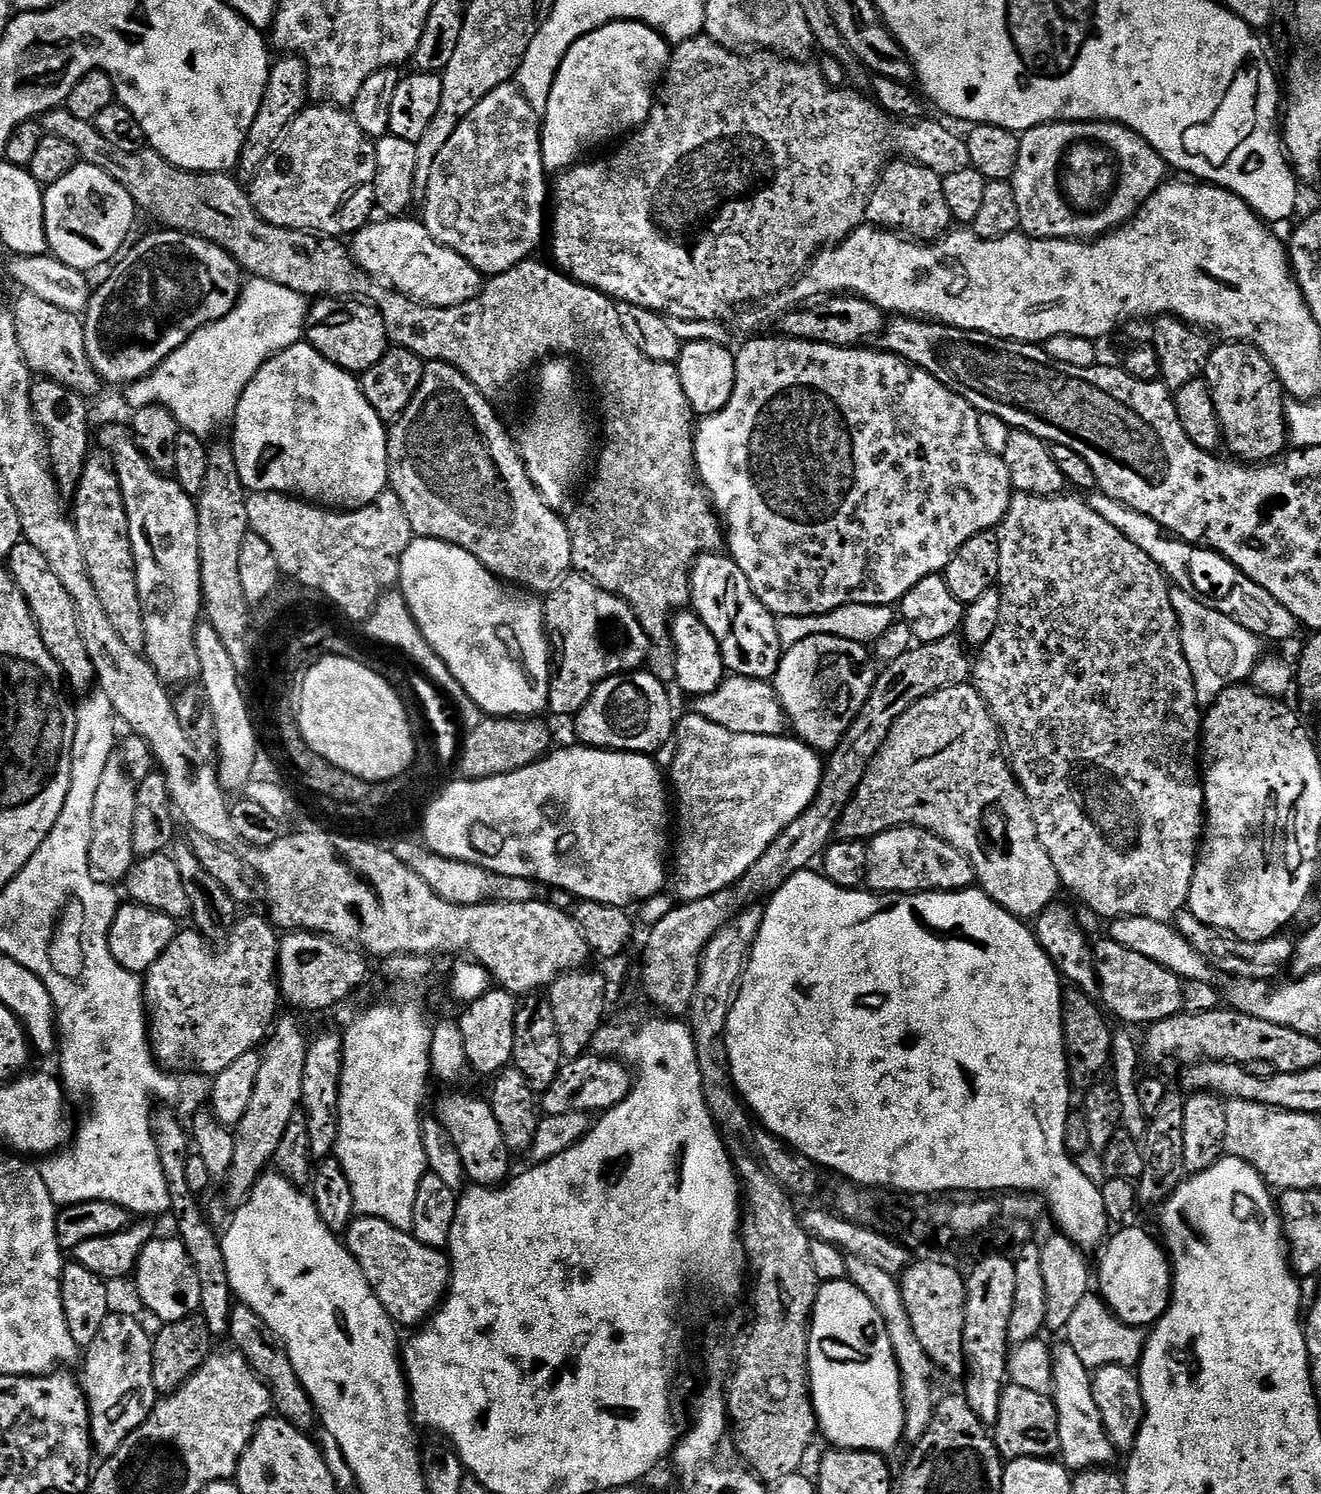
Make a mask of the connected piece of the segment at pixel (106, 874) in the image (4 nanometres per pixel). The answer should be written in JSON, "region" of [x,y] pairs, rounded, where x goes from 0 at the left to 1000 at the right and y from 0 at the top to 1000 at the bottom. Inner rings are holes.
{"region":[[[90,509],[80,511],[74,523],[71,533],[71,541],[69,546],[69,572],[67,576],[70,582],[83,590],[89,590],[96,586],[103,572],[101,569],[101,539],[103,539],[102,523],[95,516]]]}

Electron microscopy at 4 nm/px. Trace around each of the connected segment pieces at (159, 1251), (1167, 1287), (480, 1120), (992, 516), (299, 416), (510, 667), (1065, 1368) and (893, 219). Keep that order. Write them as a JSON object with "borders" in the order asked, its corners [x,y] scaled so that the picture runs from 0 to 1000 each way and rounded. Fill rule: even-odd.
{"borders":[[[[116,828],[115,831],[108,835],[105,843],[103,845],[103,851],[100,853],[100,858],[103,859],[103,863],[108,873],[121,884],[123,886],[131,886],[138,884],[139,882],[148,880],[152,873],[151,859],[147,849],[142,835],[134,828],[121,829]]],[[[863,825],[857,833],[857,838],[836,838],[833,841],[832,867],[840,878],[855,888],[868,890],[874,887],[887,869],[887,847],[879,831],[873,825],[872,827]]],[[[340,730],[339,744],[329,744],[335,755],[342,761],[347,770],[347,775],[350,775],[351,786],[360,794],[379,794],[385,789],[385,776],[386,772],[380,758],[377,756],[377,750],[374,748],[374,743],[369,736],[363,736],[360,734],[354,734],[351,731]]],[[[590,226],[590,228],[569,228],[561,236],[556,236],[557,240],[557,255],[556,256],[556,264],[553,264],[553,269],[546,276],[540,278],[532,279],[529,282],[525,289],[525,302],[527,303],[527,317],[533,327],[536,330],[540,341],[544,343],[547,353],[550,354],[550,367],[556,376],[562,380],[562,384],[567,388],[570,397],[581,406],[582,409],[591,412],[621,412],[626,410],[634,408],[641,404],[671,404],[673,406],[681,405],[684,400],[702,385],[714,384],[715,381],[722,373],[724,369],[734,360],[737,360],[741,356],[752,355],[763,343],[765,336],[768,334],[768,327],[765,323],[765,317],[760,311],[759,305],[754,305],[746,300],[743,296],[743,290],[741,287],[741,280],[743,276],[736,272],[731,266],[728,266],[724,262],[721,262],[713,256],[710,256],[704,250],[693,246],[687,241],[676,238],[675,236],[668,234],[656,236],[656,232],[646,232],[644,233],[636,233],[633,230],[618,230],[613,228],[601,228],[599,226]]],[[[232,229],[201,242],[182,264],[174,288],[179,314],[185,327],[217,330],[251,341],[274,340],[283,336],[294,326],[294,286],[269,254],[267,250],[250,242]]],[[[313,360],[309,367],[304,370],[301,394],[305,397],[307,403],[309,404],[310,408],[315,414],[315,418],[318,420],[319,424],[322,426],[322,430],[333,439],[344,454],[350,458],[353,465],[356,466],[366,478],[372,481],[406,481],[410,479],[409,476],[411,477],[414,475],[416,432],[412,422],[412,406],[405,398],[379,388],[368,379],[365,379],[365,376],[362,376],[362,373],[359,373],[359,371],[350,368],[345,364],[338,364],[334,361],[322,361],[320,360]]],[[[802,898],[802,900],[800,902],[799,900],[796,904],[796,928],[795,936],[799,940],[799,946],[801,946],[802,977],[805,982],[812,986],[841,981],[841,977],[846,977],[846,973],[834,954],[831,941],[828,939],[824,914],[813,906],[813,904],[808,898]]],[[[678,106],[670,112],[657,136],[658,151],[678,154],[694,162],[708,162],[721,152],[722,147],[716,137],[713,119],[687,106]]]]}

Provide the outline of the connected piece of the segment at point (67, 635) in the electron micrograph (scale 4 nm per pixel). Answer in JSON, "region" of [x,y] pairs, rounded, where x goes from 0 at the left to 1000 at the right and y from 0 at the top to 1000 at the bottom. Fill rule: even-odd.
{"region":[[[16,363],[11,365],[11,368],[8,368],[5,380],[21,401],[24,413],[27,414],[27,418],[32,424],[32,430],[35,430],[35,435],[38,435],[38,438],[44,443],[48,454],[58,461],[70,461],[73,454],[72,447],[65,436],[65,432],[62,430],[57,403],[50,396],[50,393],[47,392],[46,388],[36,378],[35,371],[32,371],[26,365]]]}

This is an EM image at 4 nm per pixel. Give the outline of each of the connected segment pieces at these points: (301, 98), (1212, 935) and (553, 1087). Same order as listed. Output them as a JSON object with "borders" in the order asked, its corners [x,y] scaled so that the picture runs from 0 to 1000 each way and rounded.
{"borders":[[[[218,36],[205,44],[203,47],[203,57],[200,61],[198,68],[195,71],[195,75],[192,82],[188,88],[188,92],[185,95],[185,99],[182,101],[180,112],[185,115],[188,119],[193,118],[198,111],[198,108],[204,103],[204,100],[211,94],[213,89],[218,86],[218,82],[222,80],[226,75],[230,74],[234,69],[233,64],[233,48],[230,45],[229,40],[226,37]]],[[[899,609],[890,611],[889,620],[914,645],[917,646],[921,651],[927,651],[930,655],[962,657],[964,655],[962,653],[966,653],[970,649],[972,649],[979,640],[980,632],[978,629],[977,631],[974,629],[974,626],[963,627],[961,629],[952,631],[939,629],[930,624],[924,624],[910,618]]],[[[443,705],[431,709],[425,712],[419,724],[416,724],[416,727],[410,732],[411,746],[419,747],[432,744],[456,746],[475,734],[479,725],[479,718],[472,709],[464,708],[460,705]]]]}

